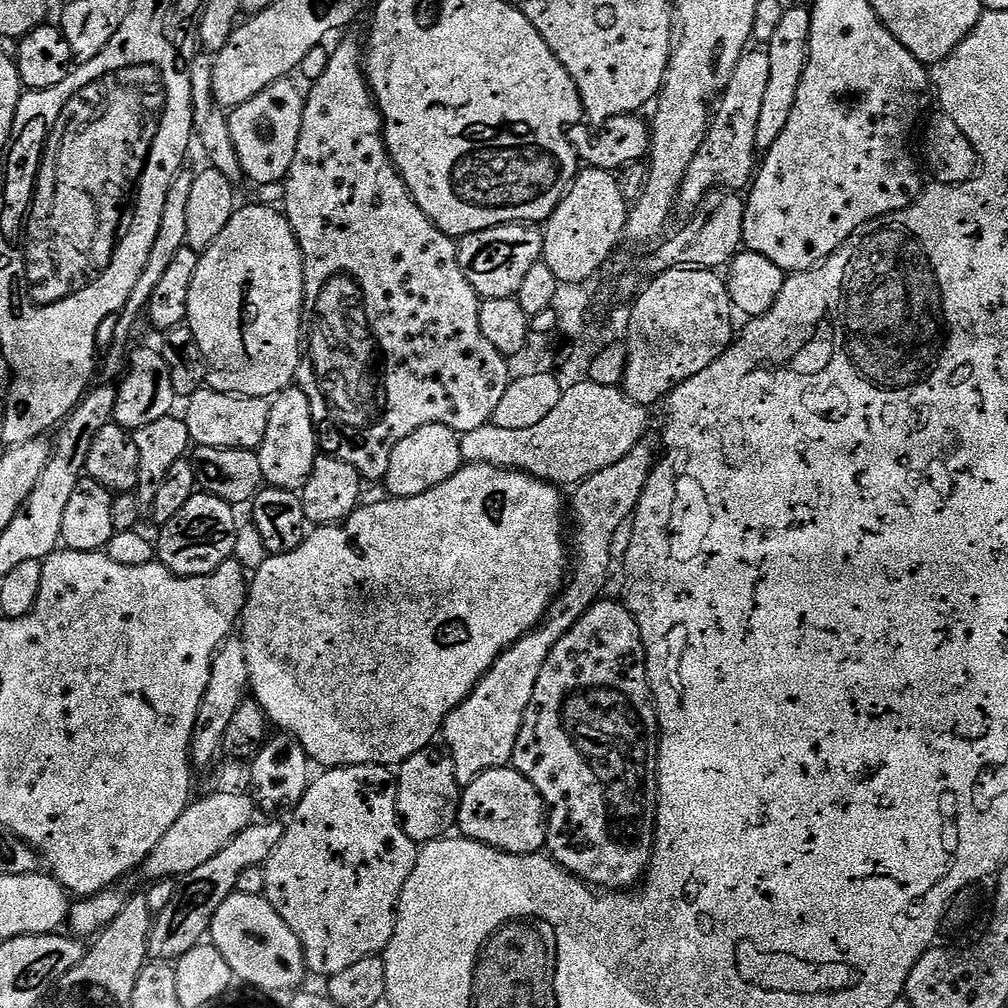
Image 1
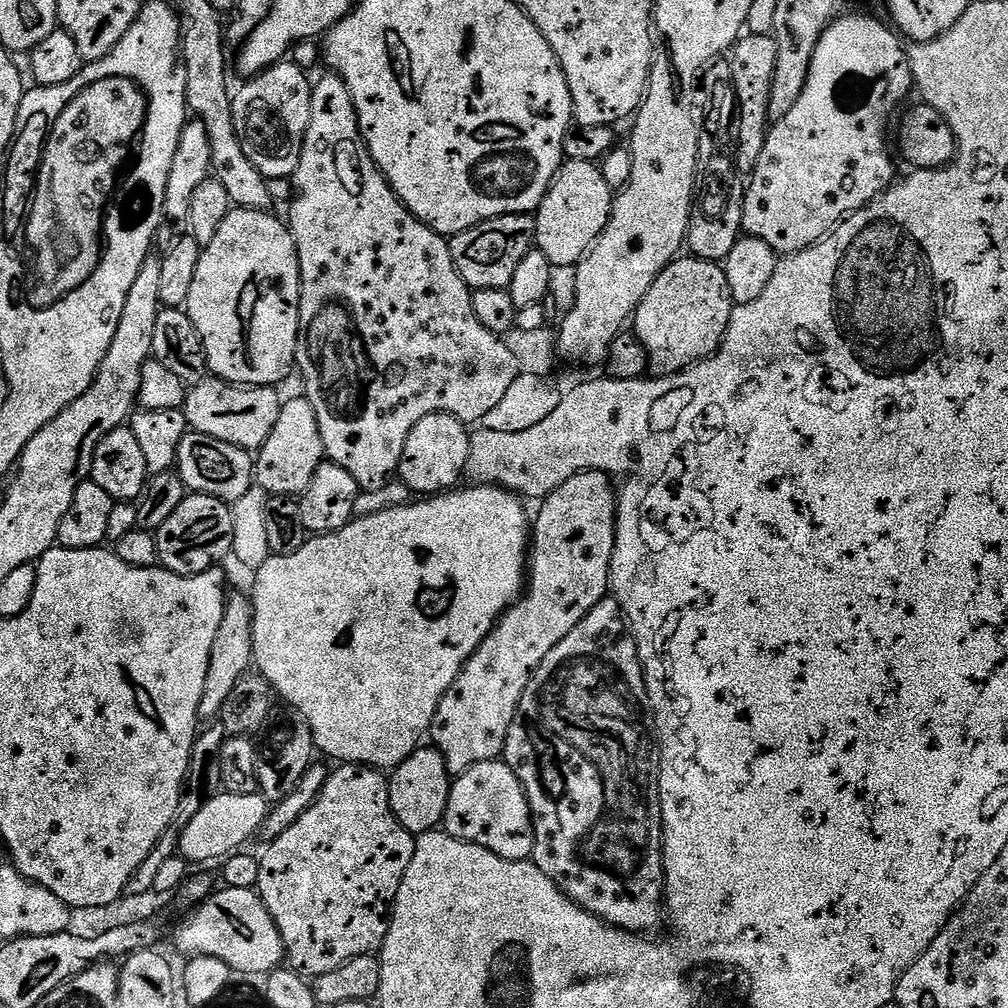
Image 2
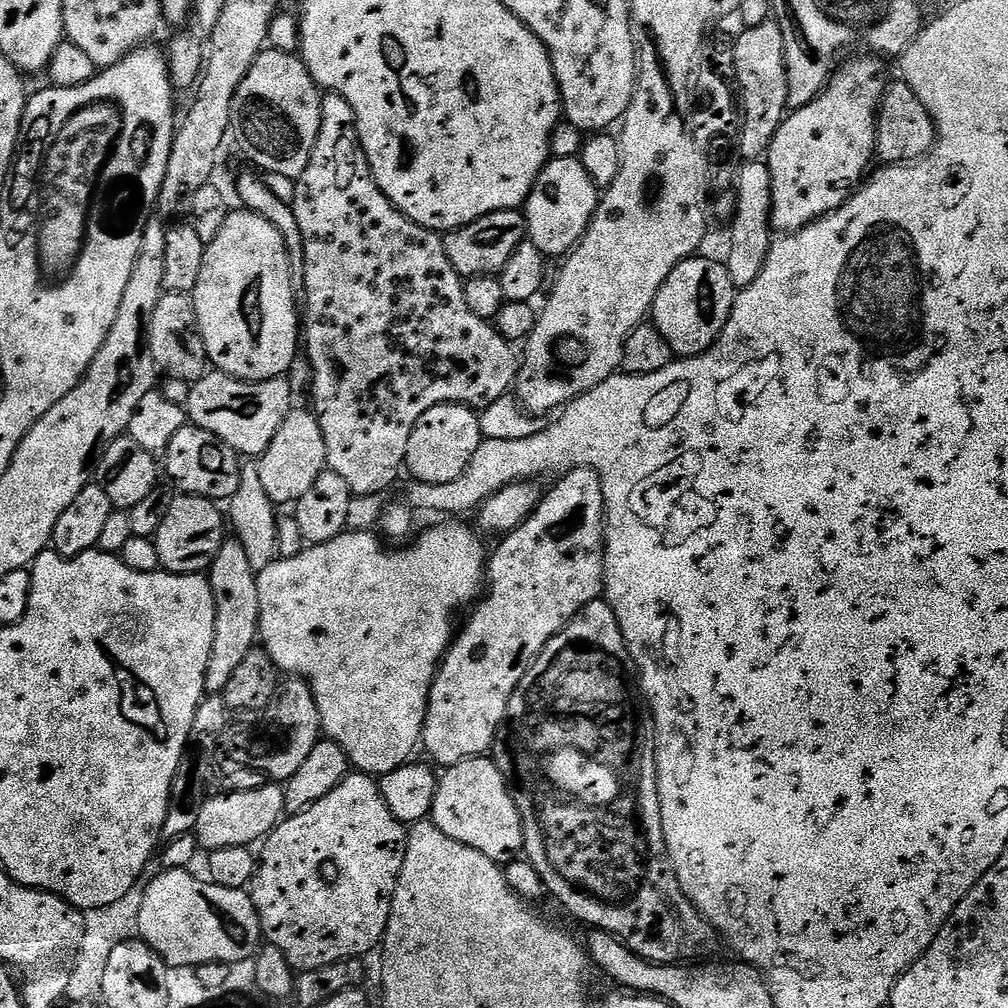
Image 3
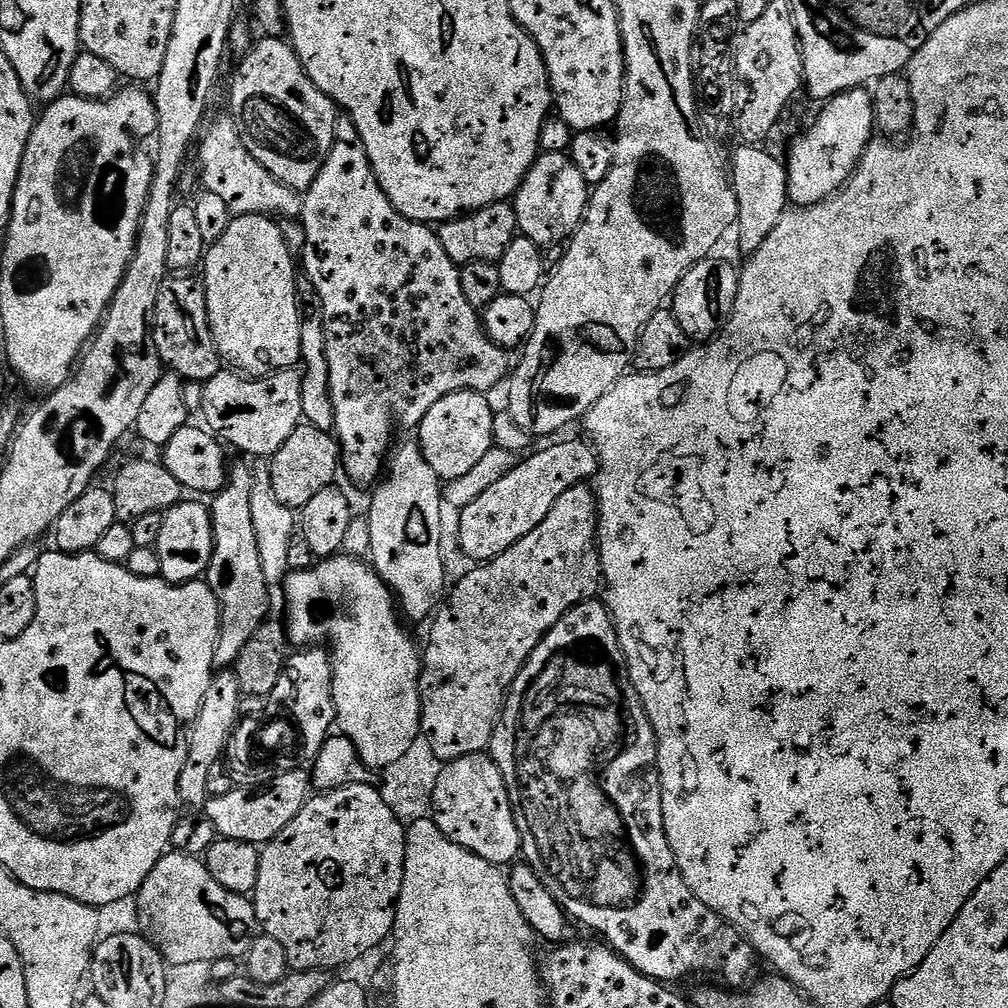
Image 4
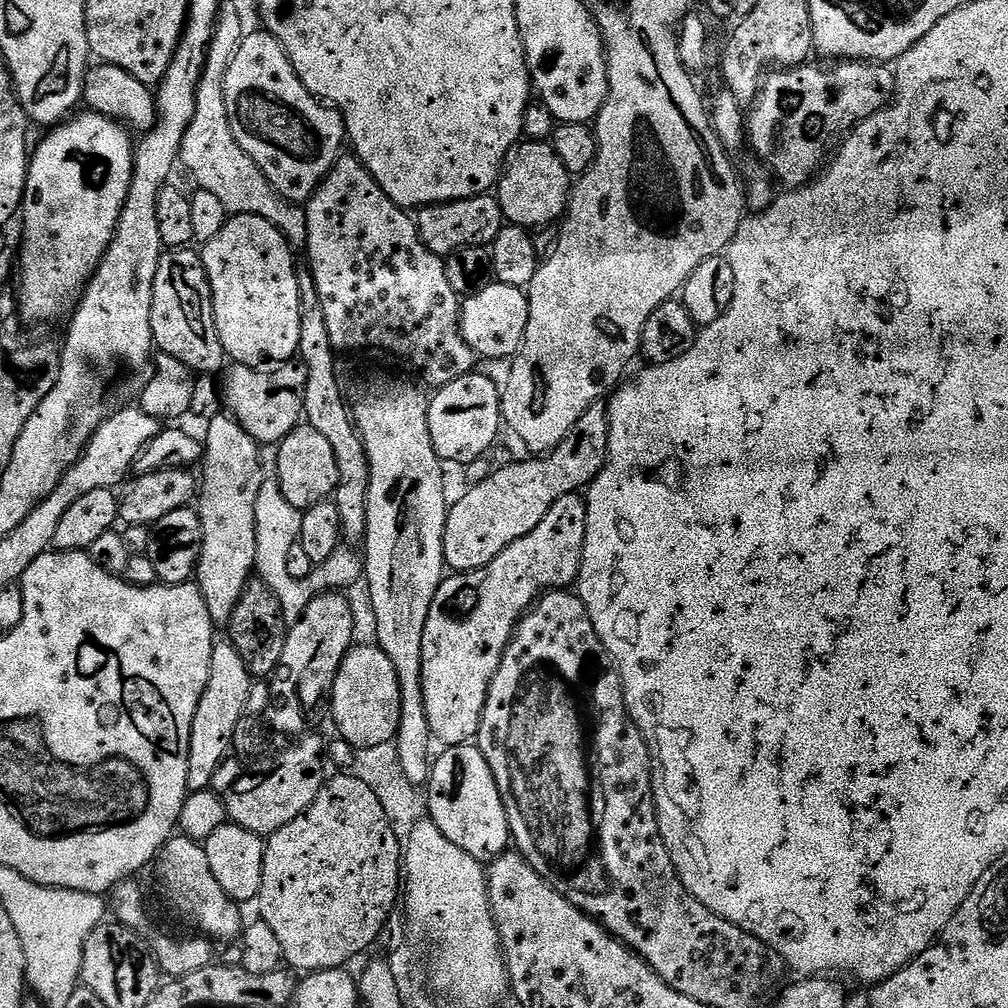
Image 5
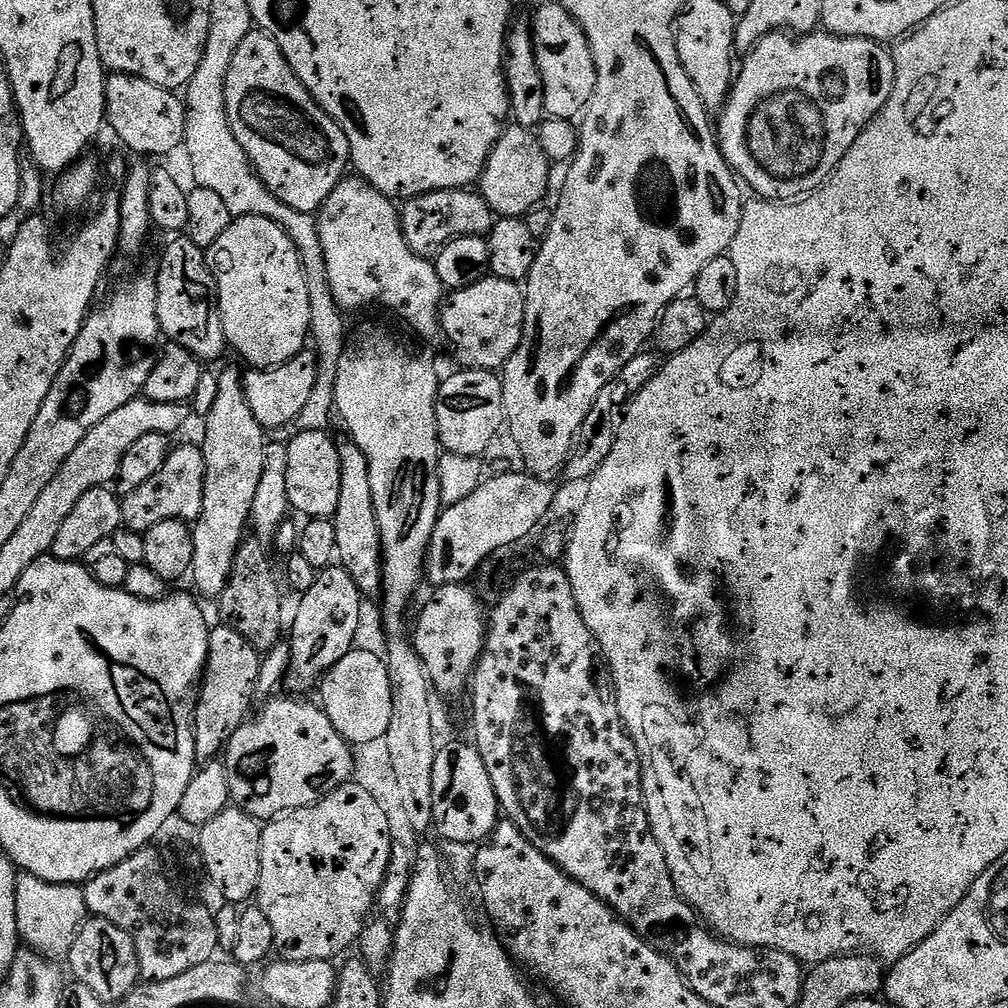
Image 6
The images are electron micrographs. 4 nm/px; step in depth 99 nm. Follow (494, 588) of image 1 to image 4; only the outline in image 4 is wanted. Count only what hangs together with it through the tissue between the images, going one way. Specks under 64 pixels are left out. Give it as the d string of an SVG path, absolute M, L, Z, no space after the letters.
M347 554L321 559L315 566L301 572L289 571L282 581L283 588L284 600L288 603L287 639L291 643L293 640L296 646L327 645L332 660L332 701L339 731L354 744L365 767L369 770L385 769L402 758L416 737L421 735L422 652L400 625L401 617L392 593L381 582L375 568L363 559Z

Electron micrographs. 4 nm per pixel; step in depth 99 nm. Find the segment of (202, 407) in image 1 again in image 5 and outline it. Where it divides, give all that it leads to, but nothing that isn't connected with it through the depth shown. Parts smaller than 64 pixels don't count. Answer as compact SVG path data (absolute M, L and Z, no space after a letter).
M289 362L271 370L261 370L260 368L248 368L244 364L236 364L227 369L228 377L224 380L224 404L227 415L236 419L242 426L242 430L246 430L246 434L250 434L250 438L254 438L257 444L261 446L279 445L292 431L294 431L301 423L304 416L304 391L307 386L307 367L301 362Z

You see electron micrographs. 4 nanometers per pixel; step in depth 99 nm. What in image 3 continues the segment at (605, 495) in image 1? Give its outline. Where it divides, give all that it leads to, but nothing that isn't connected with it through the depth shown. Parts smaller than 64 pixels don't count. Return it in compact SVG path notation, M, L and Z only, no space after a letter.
M572 468L569 472L563 473L560 480L549 492L545 491L541 495L540 503L535 510L518 525L514 531L507 533L499 541L500 544L491 553L486 565L486 591L481 595L478 603L467 613L468 621L464 624L464 629L455 633L452 646L440 661L440 669L436 672L436 677L430 690L428 699L428 709L424 719L424 734L422 737L423 751L428 751L438 763L443 766L451 766L463 760L472 760L476 756L484 756L496 743L496 736L504 727L505 720L508 719L508 707L510 698L514 690L518 690L518 682L528 673L528 667L540 657L542 650L553 640L553 638L569 624L590 602L601 599L604 594L604 525L606 517L604 514L604 495L602 494L602 482L600 476L592 468Z

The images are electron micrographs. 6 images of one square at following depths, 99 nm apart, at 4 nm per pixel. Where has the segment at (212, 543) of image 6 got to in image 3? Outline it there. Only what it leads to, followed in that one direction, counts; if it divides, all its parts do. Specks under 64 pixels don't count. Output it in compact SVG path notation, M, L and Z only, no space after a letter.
M236 538L225 539L210 569L210 583L216 603L214 622L214 646L210 650L210 662L206 666L205 693L223 693L234 670L252 648L257 647L260 635L260 603L258 602L257 573L250 566L246 551Z

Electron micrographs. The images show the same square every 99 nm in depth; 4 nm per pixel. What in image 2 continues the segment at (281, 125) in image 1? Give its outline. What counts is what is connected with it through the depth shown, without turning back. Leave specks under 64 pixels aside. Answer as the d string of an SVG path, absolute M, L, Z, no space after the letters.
M281 62L273 68L266 68L259 76L251 77L240 88L240 93L232 96L232 113L234 114L234 130L238 134L238 142L242 142L242 150L250 162L269 181L275 182L290 178L296 172L298 162L302 158L302 146L306 138L306 126L310 126L310 98L313 81L308 80L309 73L293 62Z

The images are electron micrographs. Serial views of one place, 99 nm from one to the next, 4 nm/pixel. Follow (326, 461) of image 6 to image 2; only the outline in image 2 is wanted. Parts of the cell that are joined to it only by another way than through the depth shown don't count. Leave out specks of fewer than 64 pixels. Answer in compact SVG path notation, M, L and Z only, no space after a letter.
M297 394L293 400L285 399L280 406L278 422L270 430L270 438L258 450L254 460L254 484L268 496L299 497L310 486L314 470L325 463L326 457L322 446L322 434L318 430L318 414L307 396Z

